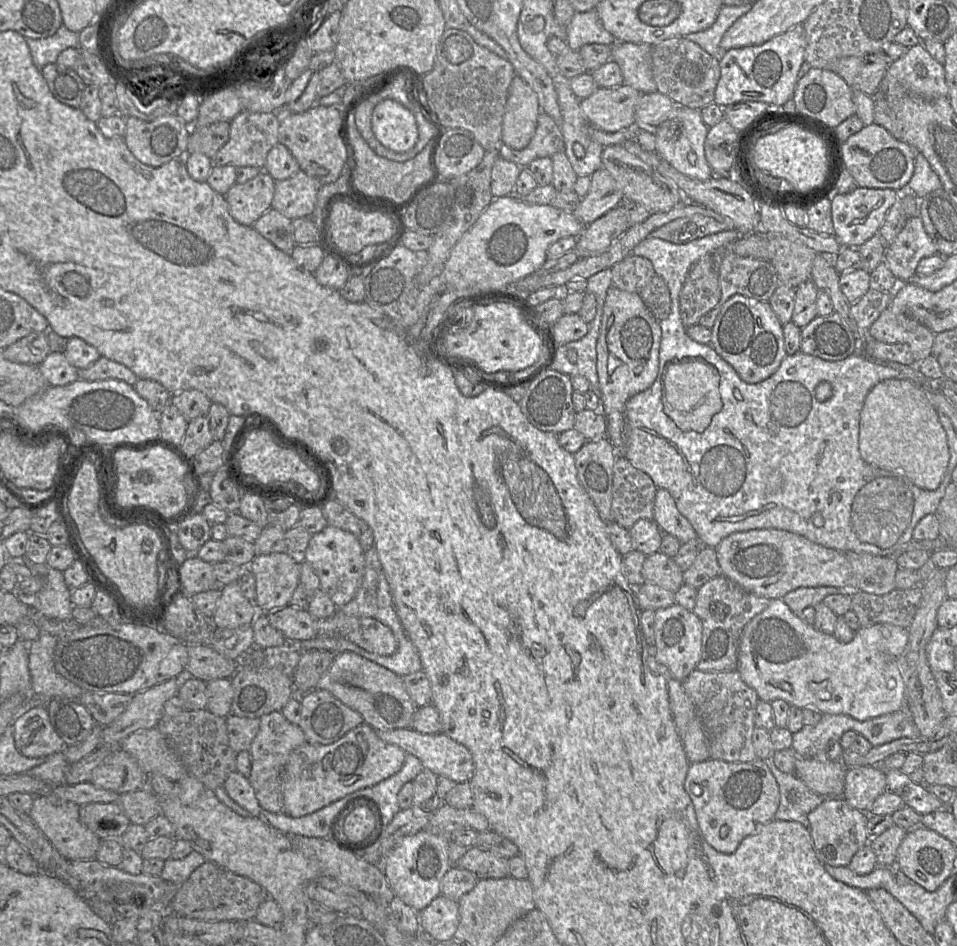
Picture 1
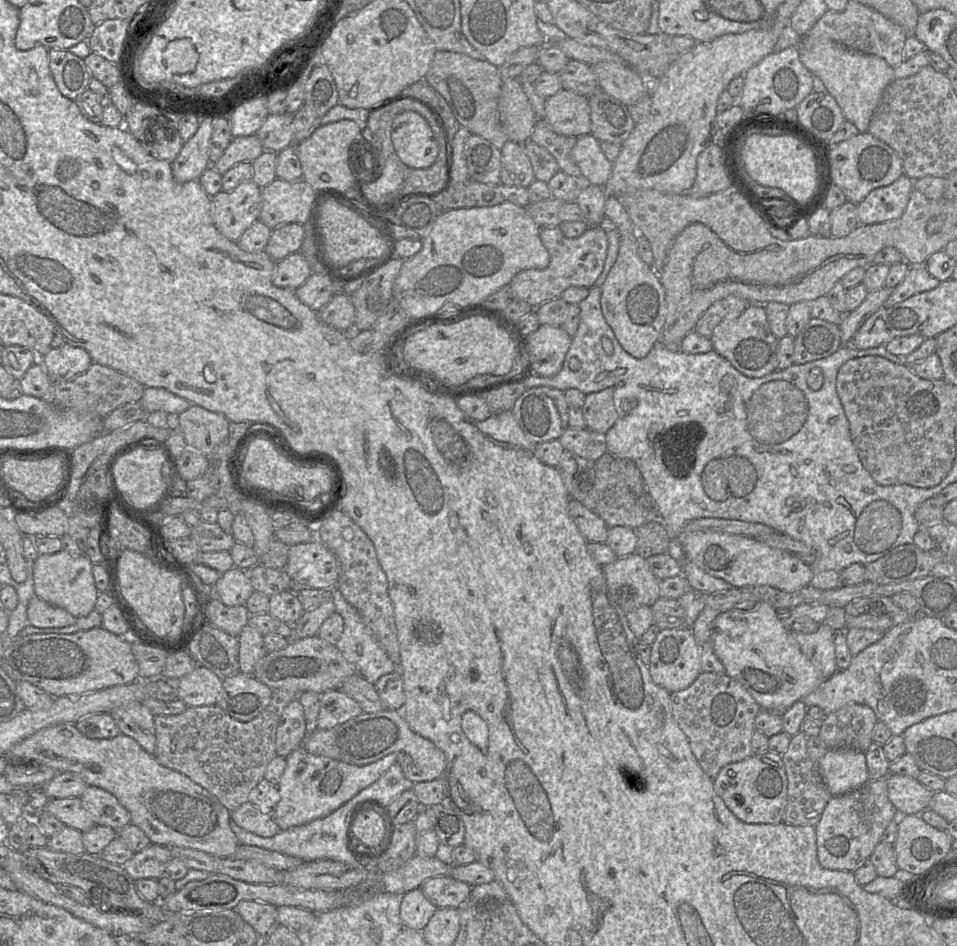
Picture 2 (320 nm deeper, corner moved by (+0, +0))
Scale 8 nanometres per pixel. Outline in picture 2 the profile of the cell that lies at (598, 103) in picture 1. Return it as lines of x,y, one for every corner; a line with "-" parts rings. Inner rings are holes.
561,89
545,99
544,120
553,131
564,136
580,137
591,133
588,98

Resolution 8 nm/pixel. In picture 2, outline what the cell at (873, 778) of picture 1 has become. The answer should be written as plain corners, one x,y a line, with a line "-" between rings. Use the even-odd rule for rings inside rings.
889,773
886,785
888,798
898,815
920,814
928,808
934,793
909,776

